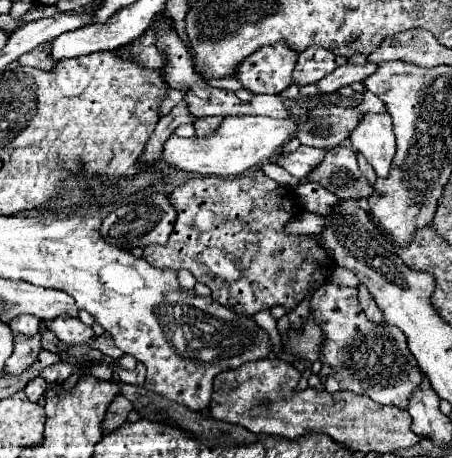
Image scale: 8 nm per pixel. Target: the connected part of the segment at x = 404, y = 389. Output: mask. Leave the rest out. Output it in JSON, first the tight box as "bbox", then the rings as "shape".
{"bbox":[312,283,422,409],"shape":[[[324,283],[312,295],[316,321],[326,335],[320,361],[324,365],[330,365],[334,371],[334,389],[328,391],[334,393],[348,389],[368,395],[382,405],[396,405],[400,409],[406,409],[410,393],[422,379],[422,371],[416,365],[414,355],[408,351],[404,333],[388,323],[368,321],[358,305],[356,295],[358,289],[336,287],[332,283]]]}

